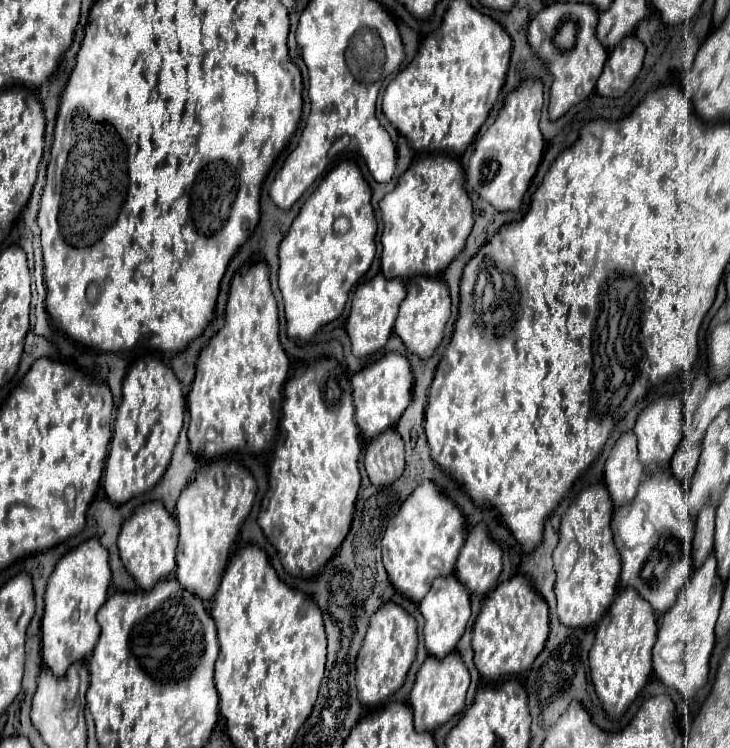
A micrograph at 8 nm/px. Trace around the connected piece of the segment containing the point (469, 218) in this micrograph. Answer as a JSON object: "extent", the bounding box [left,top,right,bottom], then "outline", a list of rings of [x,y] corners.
{"extent":[380,154,474,278],"outline":[[[448,154],[420,156],[398,180],[396,188],[380,202],[384,218],[382,234],[382,274],[386,278],[412,278],[418,274],[440,276],[448,264],[462,252],[466,238],[474,226],[472,202],[464,188],[464,170],[456,158]]]}

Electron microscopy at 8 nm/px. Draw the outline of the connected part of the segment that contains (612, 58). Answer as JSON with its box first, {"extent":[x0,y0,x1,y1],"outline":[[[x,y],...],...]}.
{"extent":[596,36,644,98],"outline":[[[626,36],[608,56],[604,72],[596,84],[600,96],[618,98],[628,92],[644,64],[644,44],[636,36]]]}

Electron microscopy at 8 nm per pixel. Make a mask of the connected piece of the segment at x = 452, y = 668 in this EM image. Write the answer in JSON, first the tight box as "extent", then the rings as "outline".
{"extent":[410,652,470,732],"outline":[[[458,652],[446,656],[444,660],[436,660],[428,656],[422,664],[414,688],[410,692],[410,706],[414,710],[414,726],[418,732],[434,732],[438,726],[446,724],[452,716],[460,714],[466,706],[466,690],[470,684],[470,674]]]}

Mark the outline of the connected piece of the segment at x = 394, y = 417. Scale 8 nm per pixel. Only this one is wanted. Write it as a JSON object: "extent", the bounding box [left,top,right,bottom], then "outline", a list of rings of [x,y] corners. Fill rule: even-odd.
{"extent":[352,352,412,440],"outline":[[[386,352],[378,362],[372,366],[362,368],[352,378],[352,398],[356,408],[356,424],[360,426],[360,432],[366,440],[376,438],[380,432],[394,428],[400,420],[404,408],[410,404],[412,398],[412,372],[406,356],[398,352]]]}

